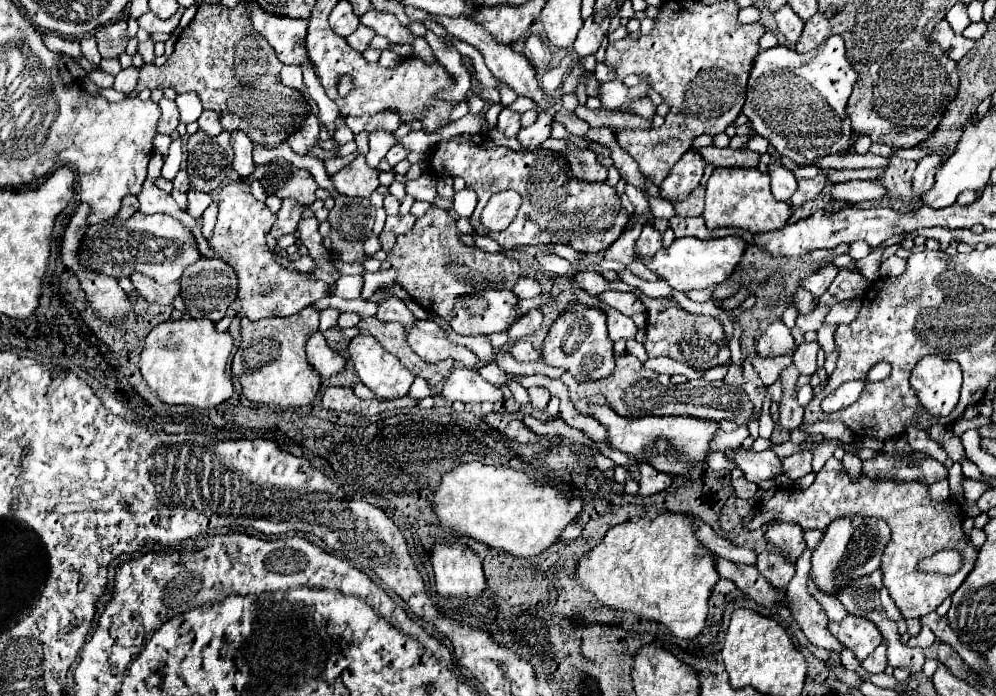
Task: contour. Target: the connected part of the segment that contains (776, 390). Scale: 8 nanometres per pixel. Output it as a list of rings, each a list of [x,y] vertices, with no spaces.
[[[779,377],[772,386],[762,386],[762,396],[764,396],[764,398],[766,398],[766,396],[770,396],[770,400],[772,400],[772,402],[780,402],[780,398],[782,398],[782,388],[780,386]]]

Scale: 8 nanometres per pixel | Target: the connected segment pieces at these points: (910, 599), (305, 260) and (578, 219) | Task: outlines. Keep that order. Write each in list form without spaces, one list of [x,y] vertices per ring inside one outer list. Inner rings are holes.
[[[830,458],[824,468],[816,474],[816,480],[806,490],[776,490],[774,496],[766,498],[758,506],[760,512],[774,510],[776,518],[782,522],[792,522],[802,526],[804,530],[826,530],[832,520],[838,516],[874,516],[882,518],[890,526],[890,542],[882,554],[880,570],[882,582],[890,592],[890,598],[896,602],[904,618],[920,618],[932,610],[936,610],[948,596],[956,592],[962,580],[970,574],[976,560],[976,548],[962,532],[964,512],[960,504],[954,500],[934,502],[928,496],[928,488],[924,484],[912,482],[894,482],[894,480],[878,480],[860,476],[858,482],[852,482],[844,472],[842,462]],[[940,550],[958,550],[962,554],[962,568],[956,574],[922,574],[916,570],[918,560],[932,556]]]
[[[275,250],[271,252],[275,260],[287,269],[296,270],[302,273],[308,273],[314,271],[316,268],[313,259],[309,255],[302,256],[296,261],[290,261],[287,257],[282,257],[280,254],[275,252]]]
[[[458,134],[434,144],[432,170],[440,178],[464,178],[466,188],[478,194],[476,210],[470,216],[470,222],[476,232],[484,230],[484,226],[480,224],[480,214],[494,192],[512,188],[522,196],[522,206],[516,216],[516,224],[510,224],[504,232],[492,236],[504,250],[510,250],[516,244],[558,242],[582,254],[600,252],[610,248],[612,242],[620,238],[628,222],[628,212],[622,210],[616,190],[606,184],[578,182],[572,176],[566,160],[558,152],[514,152],[510,148],[500,148],[494,142],[472,142],[468,134]]]

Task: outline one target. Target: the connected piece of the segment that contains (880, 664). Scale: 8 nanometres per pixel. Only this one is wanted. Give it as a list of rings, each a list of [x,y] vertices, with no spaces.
[[[882,642],[866,660],[862,660],[860,662],[862,664],[862,668],[868,672],[868,674],[880,674],[880,672],[884,672],[884,668],[888,666],[888,662],[886,662],[886,644]]]

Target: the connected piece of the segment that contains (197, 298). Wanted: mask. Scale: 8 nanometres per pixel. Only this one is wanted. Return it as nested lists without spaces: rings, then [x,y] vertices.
[[[200,258],[196,264],[188,266],[180,278],[182,284],[182,300],[186,304],[186,310],[192,318],[208,318],[212,322],[220,322],[228,310],[228,306],[238,296],[238,276],[236,272],[224,264],[220,258]]]

